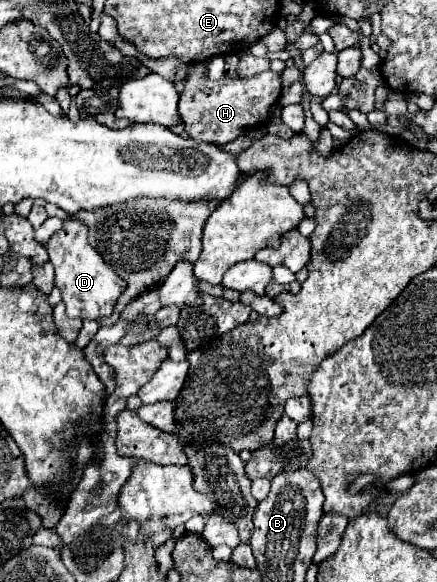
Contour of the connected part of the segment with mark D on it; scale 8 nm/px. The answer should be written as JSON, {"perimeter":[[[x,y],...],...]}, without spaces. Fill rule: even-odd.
{"perimeter":[[[70,217],[64,219],[64,229],[48,241],[46,249],[56,273],[54,285],[62,293],[62,301],[66,305],[68,317],[94,319],[94,321],[110,317],[120,293],[126,289],[126,281],[122,281],[114,273],[114,269],[110,269],[110,265],[106,265],[102,257],[90,247],[86,225]]]}

